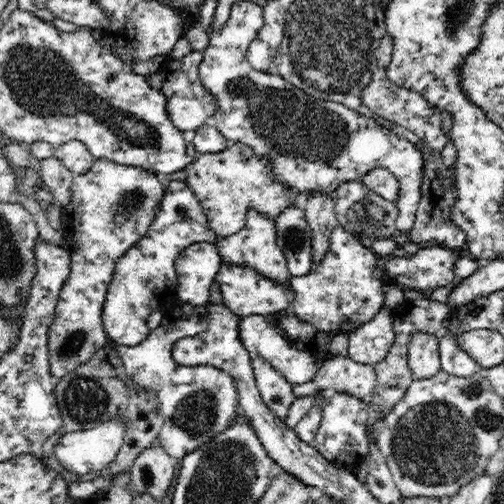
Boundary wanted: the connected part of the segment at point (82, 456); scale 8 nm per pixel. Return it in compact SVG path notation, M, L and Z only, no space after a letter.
M118 417L99 424L93 429L64 433L59 438L58 444L53 447L54 454L62 466L66 470L74 472L74 474L85 475L98 472L98 470L106 468L116 458L127 427L128 421L125 418Z

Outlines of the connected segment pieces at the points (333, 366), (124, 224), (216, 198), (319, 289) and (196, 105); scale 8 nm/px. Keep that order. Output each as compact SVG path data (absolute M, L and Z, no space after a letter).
M345 356L324 359L316 376L306 384L293 385L295 398L310 396L318 389L344 392L369 403L377 383L373 365L354 362Z
M95 159L88 172L73 176L72 200L61 210L62 248L70 251L71 272L49 328L50 372L56 380L74 372L111 342L102 322L102 308L117 260L148 232L156 216L165 191L156 175L140 167Z
M230 143L225 151L216 154L201 154L198 160L185 168L185 172L185 183L198 197L208 226L219 237L240 232L253 211L274 219L283 209L303 206L304 203L303 197L296 195L294 190L287 190L287 187L275 182L271 178L269 163L263 162L250 147L242 143Z
M339 224L332 231L328 253L318 267L314 267L307 276L290 280L291 291L295 295L293 314L316 330L334 336L350 334L360 325L371 322L384 307L385 299L382 293L385 281L378 268L377 257L358 237Z
M194 50L180 60L167 58L157 72L147 76L151 87L162 91L167 96L167 115L172 124L183 132L186 132L186 130L197 131L203 126L206 118L212 116L215 111L215 98L208 94L207 88L203 86L198 78L198 68L202 59L203 51Z

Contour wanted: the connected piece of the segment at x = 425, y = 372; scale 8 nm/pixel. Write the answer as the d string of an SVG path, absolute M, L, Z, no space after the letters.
M416 333L408 346L408 366L412 369L412 380L432 379L442 371L439 340L432 334Z

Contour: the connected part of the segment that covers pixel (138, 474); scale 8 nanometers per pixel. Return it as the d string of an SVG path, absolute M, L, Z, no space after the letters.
M159 444L148 447L134 460L130 472L128 488L137 493L148 493L155 499L161 500L172 488L174 466L171 456Z

